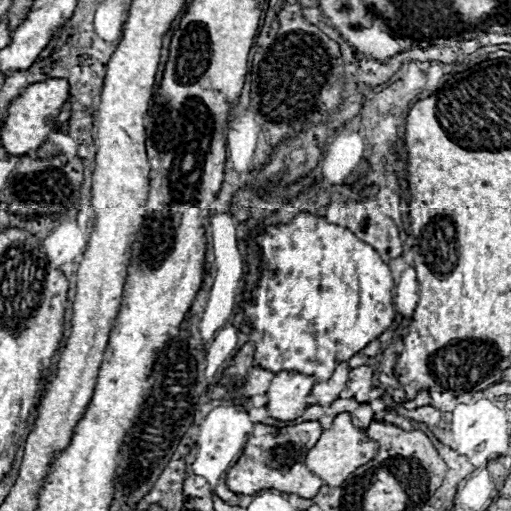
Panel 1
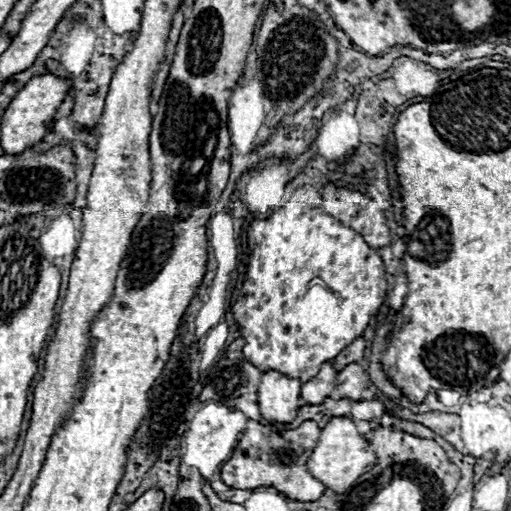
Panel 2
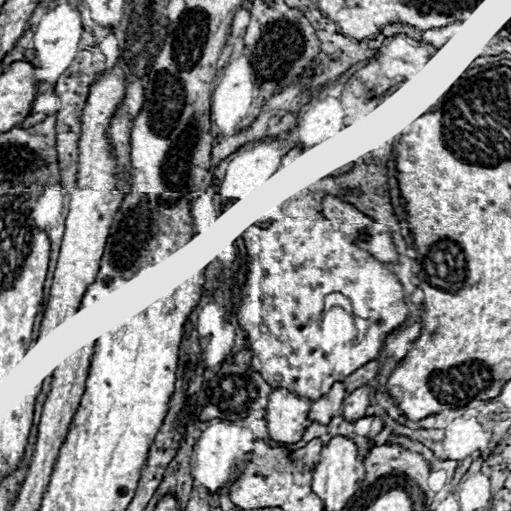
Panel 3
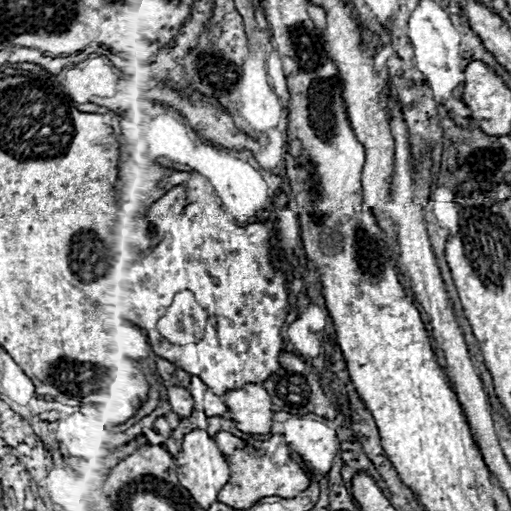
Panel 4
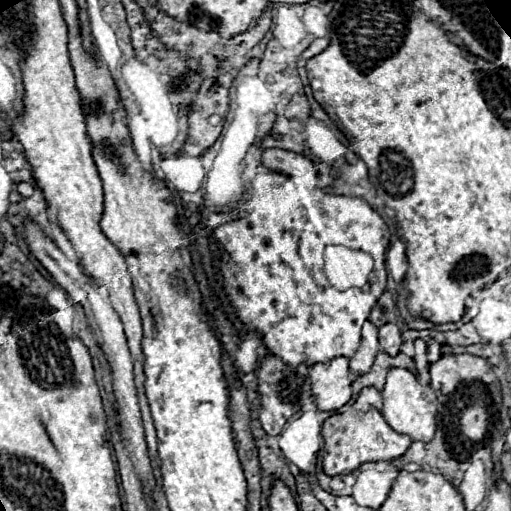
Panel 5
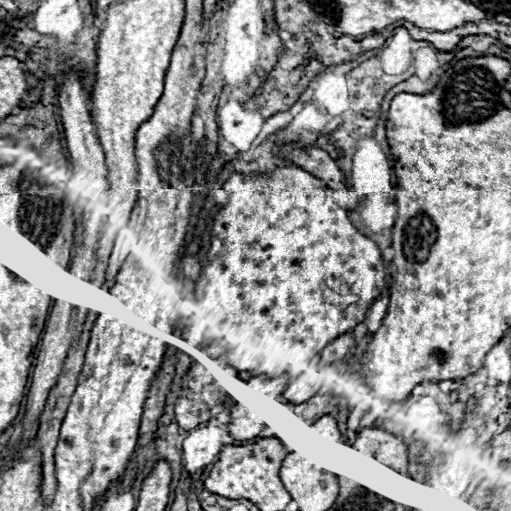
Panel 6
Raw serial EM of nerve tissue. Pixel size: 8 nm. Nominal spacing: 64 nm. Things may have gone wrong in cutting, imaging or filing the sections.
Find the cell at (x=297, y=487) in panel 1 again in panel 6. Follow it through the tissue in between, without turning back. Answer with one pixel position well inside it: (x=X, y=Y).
(x=249, y=472)

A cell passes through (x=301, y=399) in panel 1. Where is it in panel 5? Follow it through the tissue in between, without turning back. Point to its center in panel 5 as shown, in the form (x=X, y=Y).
(x=332, y=382)

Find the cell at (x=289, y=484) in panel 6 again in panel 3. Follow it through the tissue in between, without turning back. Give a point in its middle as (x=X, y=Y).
(x=339, y=476)

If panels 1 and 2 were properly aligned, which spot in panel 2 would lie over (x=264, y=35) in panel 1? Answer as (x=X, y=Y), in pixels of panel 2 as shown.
(x=271, y=21)

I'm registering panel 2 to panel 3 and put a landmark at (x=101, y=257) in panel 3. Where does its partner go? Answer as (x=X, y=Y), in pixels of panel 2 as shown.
(x=112, y=277)

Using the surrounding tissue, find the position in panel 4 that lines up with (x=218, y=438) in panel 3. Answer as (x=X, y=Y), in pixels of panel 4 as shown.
(x=310, y=429)

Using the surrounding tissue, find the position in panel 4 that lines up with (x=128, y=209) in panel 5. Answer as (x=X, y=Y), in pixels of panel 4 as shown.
(x=335, y=152)

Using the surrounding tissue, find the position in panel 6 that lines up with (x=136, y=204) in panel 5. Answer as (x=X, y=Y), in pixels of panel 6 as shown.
(x=181, y=132)

